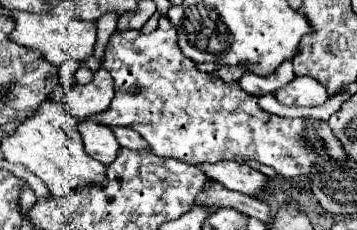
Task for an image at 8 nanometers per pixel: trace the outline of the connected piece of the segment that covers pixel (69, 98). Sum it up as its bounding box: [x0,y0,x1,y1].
[62,68,115,120]

